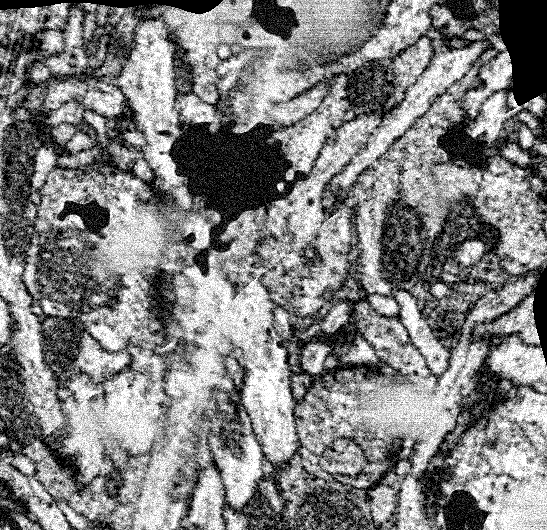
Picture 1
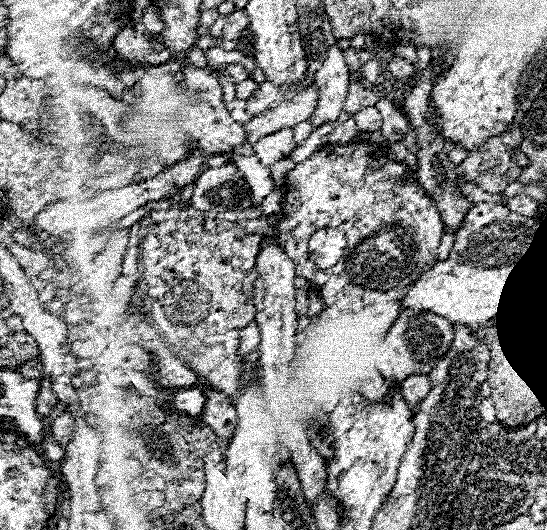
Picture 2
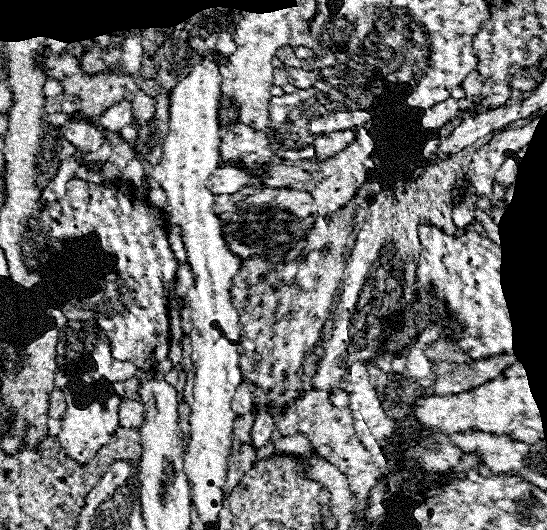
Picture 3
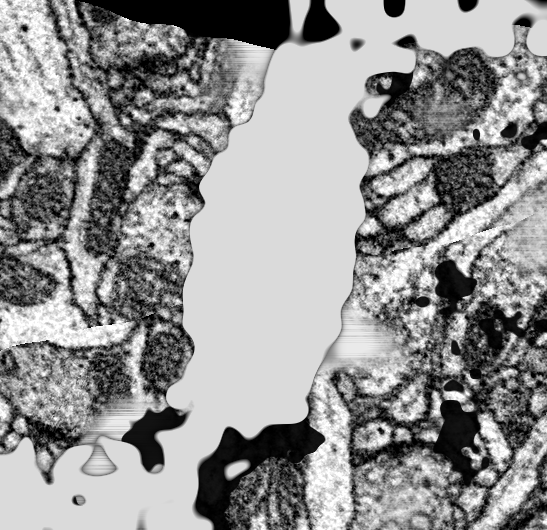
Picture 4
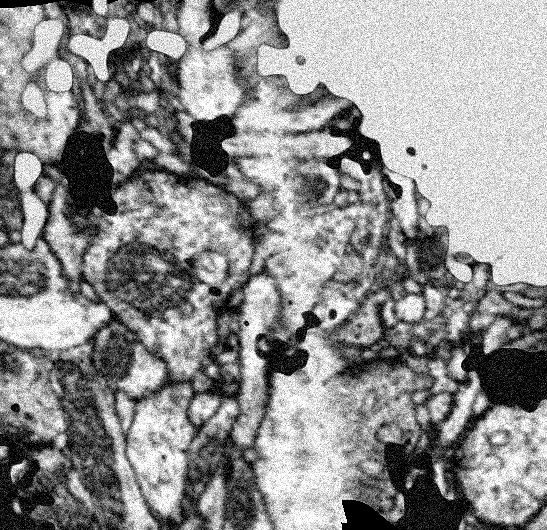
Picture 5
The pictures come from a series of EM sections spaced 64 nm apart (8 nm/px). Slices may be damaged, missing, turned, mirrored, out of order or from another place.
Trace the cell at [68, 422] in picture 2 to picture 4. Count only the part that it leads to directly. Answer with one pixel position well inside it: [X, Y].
[474, 498]

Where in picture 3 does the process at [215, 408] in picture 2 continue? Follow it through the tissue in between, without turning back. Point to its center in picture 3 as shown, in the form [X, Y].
[262, 431]

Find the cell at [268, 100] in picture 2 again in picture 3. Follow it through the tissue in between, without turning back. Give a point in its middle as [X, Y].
[245, 145]

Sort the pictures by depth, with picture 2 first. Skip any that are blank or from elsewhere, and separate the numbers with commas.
2, 5, 4, 1, 3

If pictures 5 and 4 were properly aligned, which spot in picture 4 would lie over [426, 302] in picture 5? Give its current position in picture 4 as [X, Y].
[477, 388]

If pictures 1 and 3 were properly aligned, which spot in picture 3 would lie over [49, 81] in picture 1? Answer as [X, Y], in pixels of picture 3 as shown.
[100, 86]

